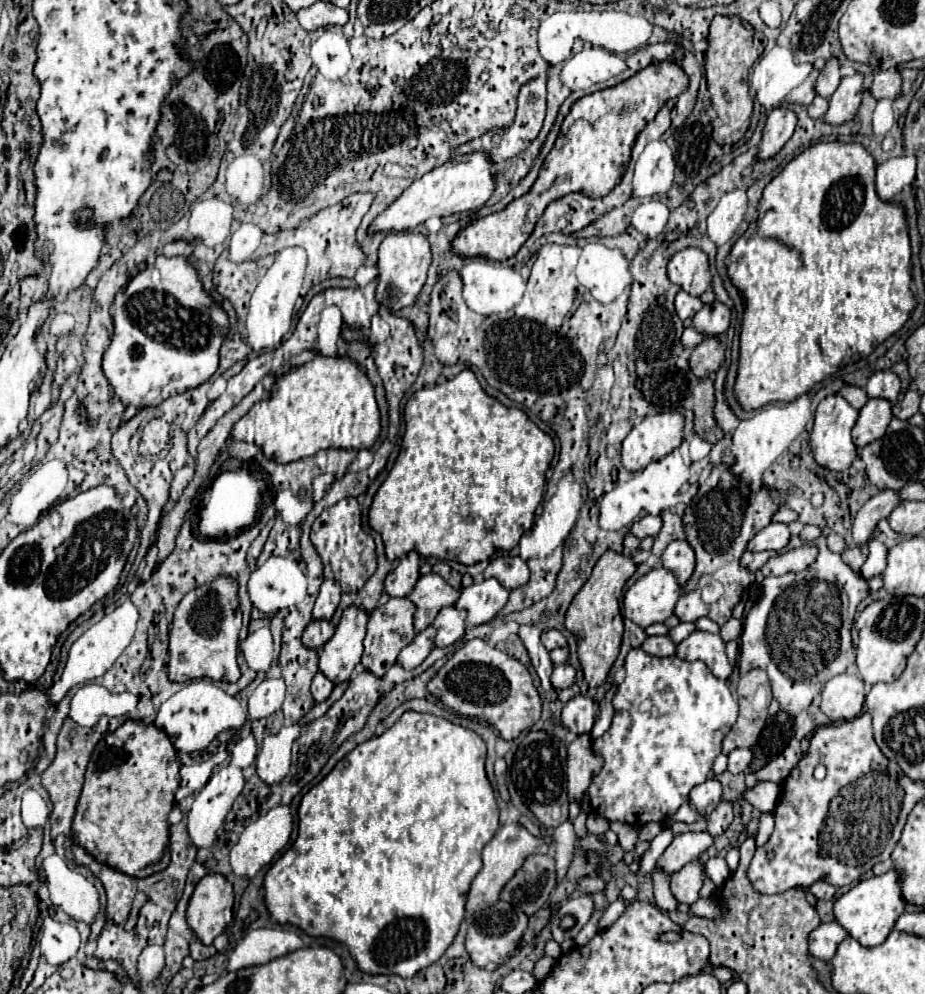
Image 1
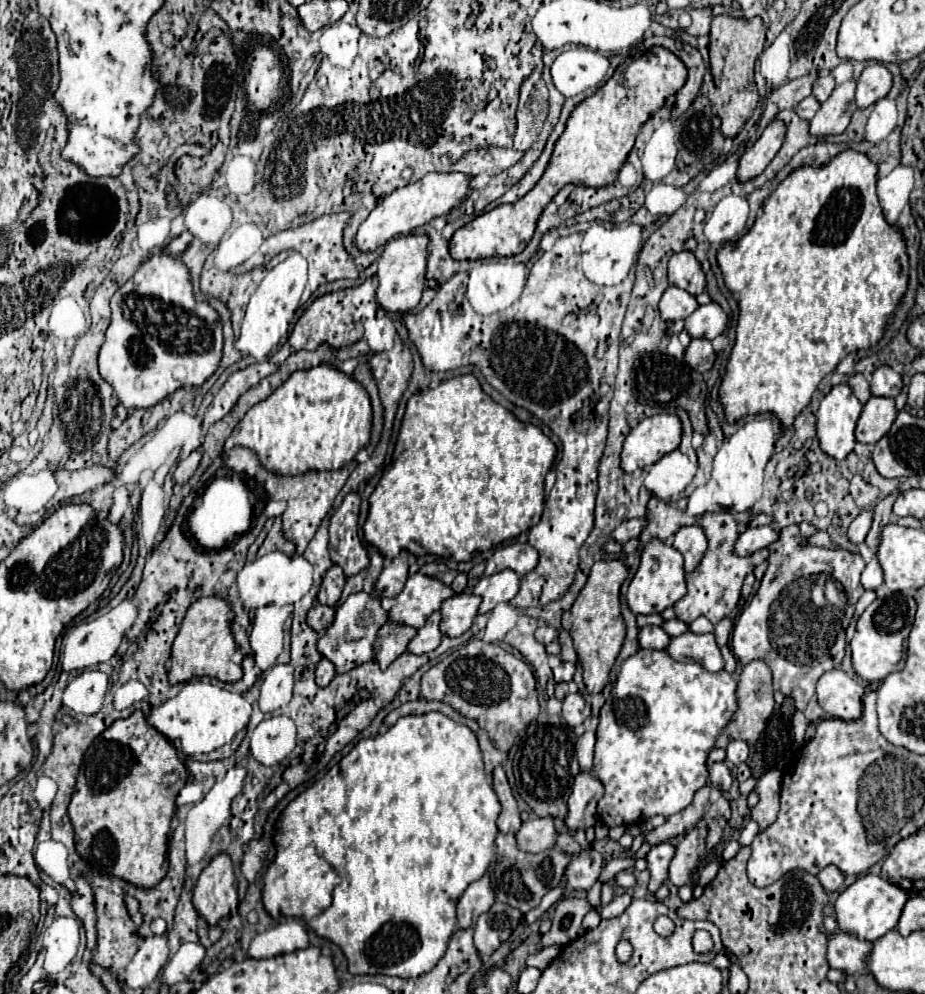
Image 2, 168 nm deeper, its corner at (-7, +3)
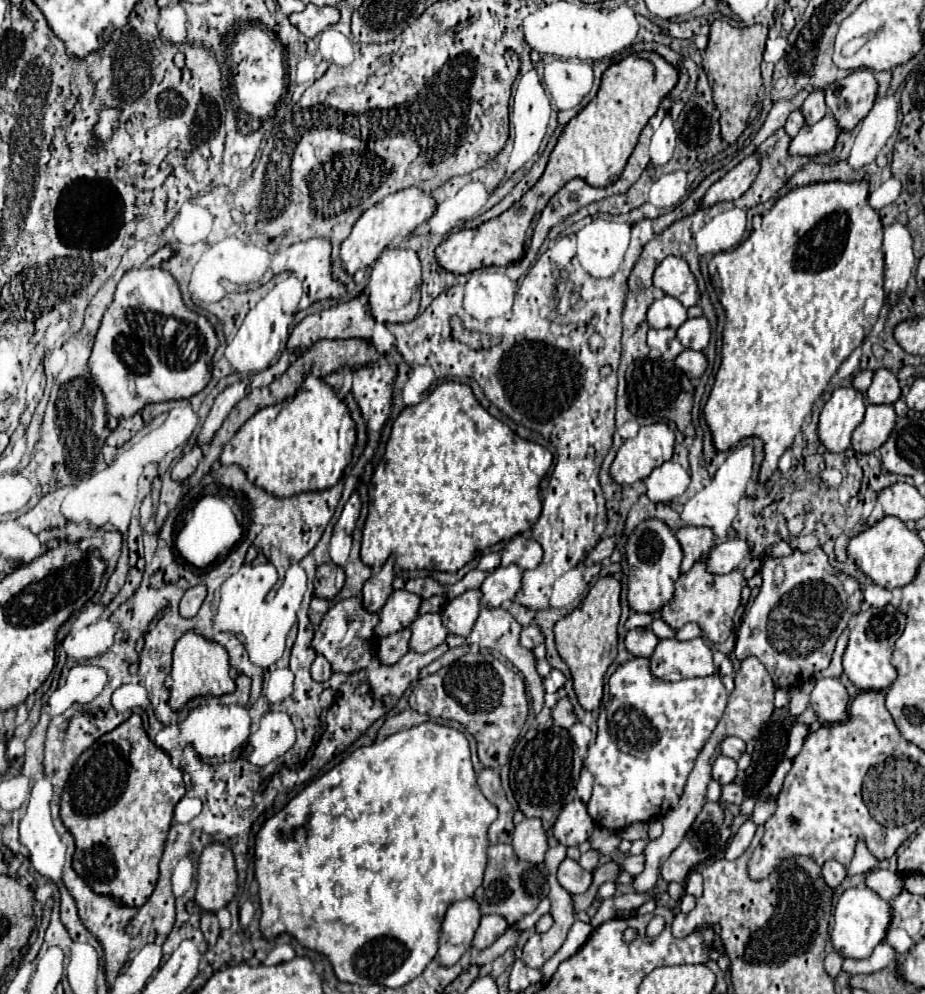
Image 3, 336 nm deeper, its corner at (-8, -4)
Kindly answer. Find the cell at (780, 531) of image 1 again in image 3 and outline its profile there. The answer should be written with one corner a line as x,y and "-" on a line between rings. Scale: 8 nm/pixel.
731,538
717,544
707,556
707,572
711,574
729,574
731,570
743,566
749,552
749,544
741,538

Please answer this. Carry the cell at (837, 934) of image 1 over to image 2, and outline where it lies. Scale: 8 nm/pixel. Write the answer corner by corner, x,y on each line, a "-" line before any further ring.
836,931
828,935
826,959
832,969
840,969
846,975
856,975
866,969
866,963
862,961
862,957
866,957
866,949
870,949
868,941
844,931

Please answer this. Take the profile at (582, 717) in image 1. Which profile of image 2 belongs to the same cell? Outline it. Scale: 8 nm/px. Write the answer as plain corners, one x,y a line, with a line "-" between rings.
570,693
562,701
562,717
570,727
580,727
590,717
590,705
584,701
580,693

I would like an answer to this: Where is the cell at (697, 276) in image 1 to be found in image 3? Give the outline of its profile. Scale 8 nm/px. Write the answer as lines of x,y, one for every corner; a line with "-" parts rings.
667,256
653,274
653,286
661,288
667,296
677,298
685,308
699,302
697,282
681,256

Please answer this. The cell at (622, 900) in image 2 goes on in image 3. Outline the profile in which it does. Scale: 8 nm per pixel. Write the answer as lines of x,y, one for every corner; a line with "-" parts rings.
627,854
623,860
621,860
621,870
625,870
625,872
629,872
629,874
639,874
641,870
643,870
643,854
639,854
639,856
631,856
631,854

